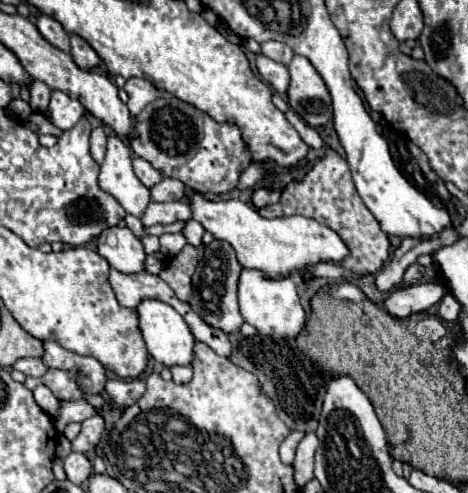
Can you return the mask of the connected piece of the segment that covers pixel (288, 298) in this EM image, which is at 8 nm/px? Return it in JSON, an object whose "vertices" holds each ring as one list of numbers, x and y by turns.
{"vertices":[[243,268,239,276,239,306,245,322,249,322,261,334,271,336,275,340,295,338,305,326,305,310,299,304,297,288,291,276,283,276,281,280,269,280,265,272]]}

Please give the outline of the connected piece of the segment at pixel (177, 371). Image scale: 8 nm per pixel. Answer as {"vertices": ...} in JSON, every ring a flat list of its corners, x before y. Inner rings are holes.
{"vertices":[[171,366,173,372,173,382,175,384,187,384,193,378,193,368,191,366]]}

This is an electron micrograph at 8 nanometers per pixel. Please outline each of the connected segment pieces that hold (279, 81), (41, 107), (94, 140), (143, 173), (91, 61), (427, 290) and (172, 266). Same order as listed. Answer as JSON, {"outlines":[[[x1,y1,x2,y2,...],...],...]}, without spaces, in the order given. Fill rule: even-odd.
{"outlines":[[[257,54,255,58,255,66,257,66,257,72,261,74,261,78,265,82,269,82,279,94,285,94,287,92,287,86,289,86,289,70,285,64,279,64,263,54]],[[33,80,31,86,29,86,29,92,31,92,31,100,29,100,31,108,35,112,43,114,47,110,47,106,49,106,49,96,51,96,49,86,45,82,41,82,41,80]],[[103,126,93,128,91,132,91,156,101,164,105,158,105,144,107,144,107,134]],[[139,156,133,158,133,170,135,170,137,178,139,178,147,188,151,188,153,184,157,184,157,182,163,178,161,172,157,172,147,160,143,160,143,158,139,158]],[[71,34,71,56,75,60,75,64,83,70,89,70,89,68,95,68,101,58,97,56,97,52,87,44,87,40,83,40,81,36,77,34]],[[411,284,393,288,383,300,383,308,387,314,395,318,405,318,413,312,423,312,431,308,445,296,445,288,441,284]],[[185,244,185,248,179,254,175,254,159,272,159,278,173,288,175,296,181,302,187,302,191,298,191,274,195,272,197,264,199,264,197,248]]]}

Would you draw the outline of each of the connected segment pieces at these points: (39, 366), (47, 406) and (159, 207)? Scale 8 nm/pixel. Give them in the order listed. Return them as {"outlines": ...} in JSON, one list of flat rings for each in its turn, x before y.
{"outlines":[[[21,358,13,364,13,368,23,372,25,376,43,376,47,372,47,368,39,358]],[[39,384,35,390,33,390,33,398,35,398,35,402,49,414,49,416,53,416,55,412,57,412,57,408,59,408,59,400,53,396,53,392,47,388,47,386,43,386,43,384]],[[151,202,145,214,141,216,141,222,145,226,153,226,153,224,173,224,175,220,189,220,189,218,191,210,187,202,165,202,165,204]]]}

